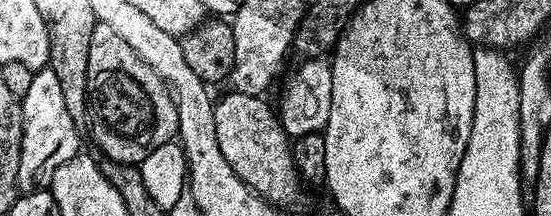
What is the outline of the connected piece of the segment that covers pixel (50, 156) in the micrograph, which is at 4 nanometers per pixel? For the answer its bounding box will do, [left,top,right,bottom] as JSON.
[18,70,80,194]

